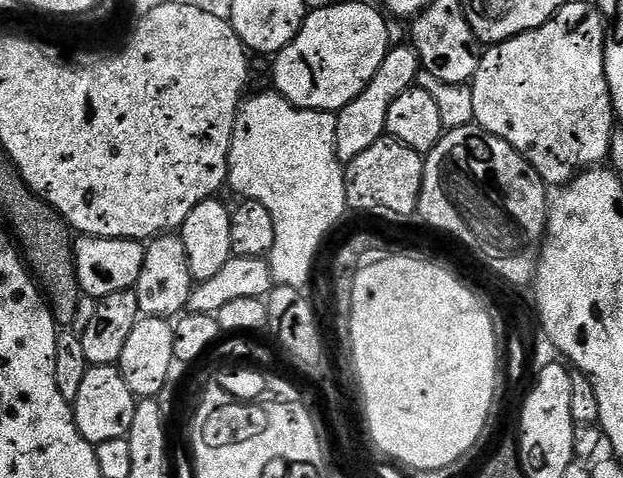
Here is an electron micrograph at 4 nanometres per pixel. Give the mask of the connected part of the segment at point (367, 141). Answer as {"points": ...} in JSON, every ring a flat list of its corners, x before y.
{"points":[[404,42,397,46,389,47,386,58,382,58,382,66,378,66,378,74,370,78,366,90,354,98,340,111,335,113,336,118,336,149,340,163,347,165,374,146,374,142,385,139,388,127,386,126,386,114,390,114,390,106,398,94,406,94,406,90,417,83,422,69,420,59,411,43]]}

